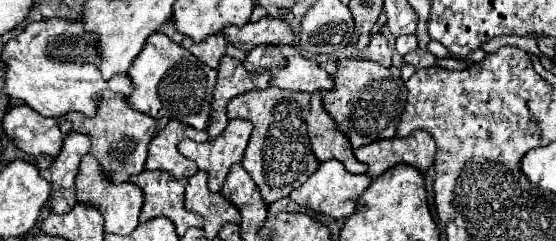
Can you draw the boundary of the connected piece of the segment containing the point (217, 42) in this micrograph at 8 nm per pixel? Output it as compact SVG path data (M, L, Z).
M214 34L208 40L204 40L202 44L196 44L192 38L184 38L182 46L212 68L218 68L220 58L226 54L226 40L222 34Z

